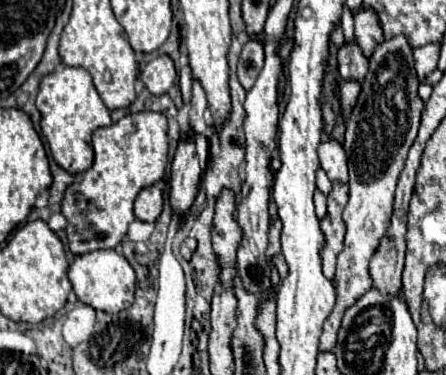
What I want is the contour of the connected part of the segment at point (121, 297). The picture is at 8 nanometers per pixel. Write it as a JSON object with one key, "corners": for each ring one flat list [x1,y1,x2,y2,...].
{"corners":[[98,249,98,251,92,251,92,253,78,255,68,269,68,279,72,283,76,297,82,303,94,307,96,311,120,313,122,309,128,309,134,301,134,287,136,287,134,269,114,249]]}

